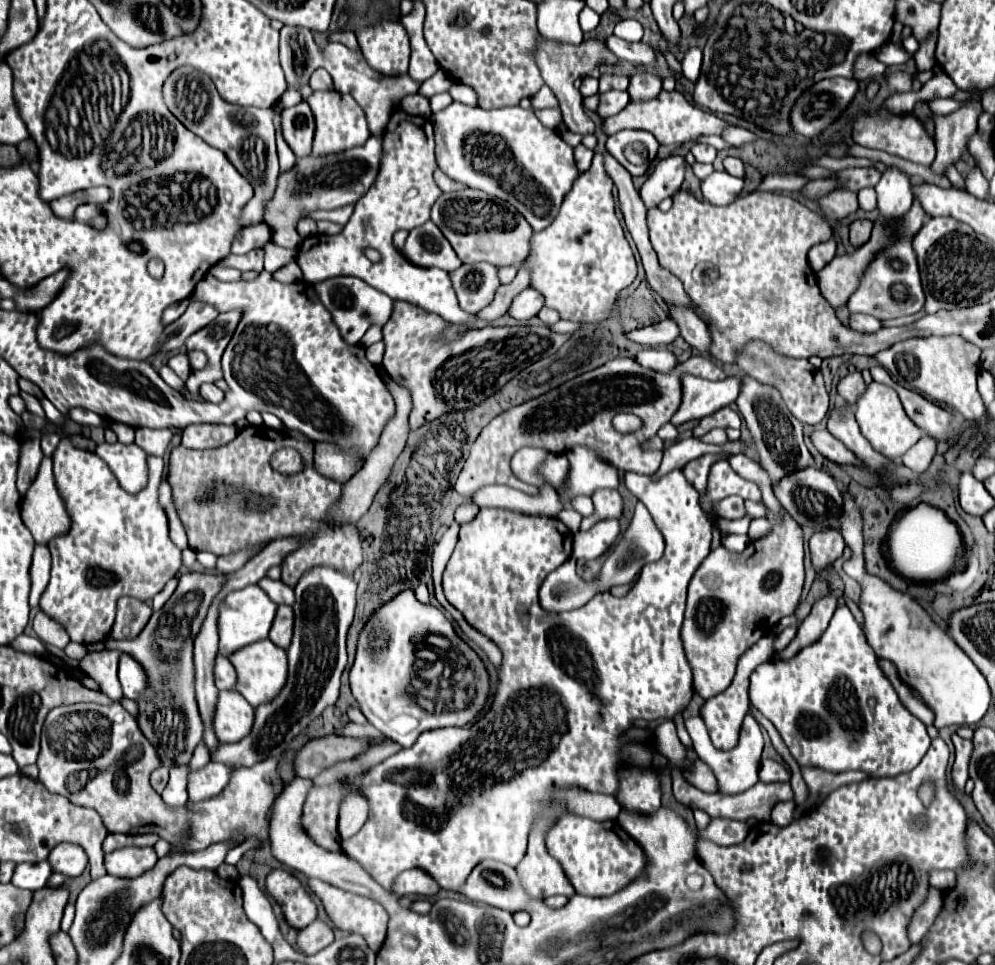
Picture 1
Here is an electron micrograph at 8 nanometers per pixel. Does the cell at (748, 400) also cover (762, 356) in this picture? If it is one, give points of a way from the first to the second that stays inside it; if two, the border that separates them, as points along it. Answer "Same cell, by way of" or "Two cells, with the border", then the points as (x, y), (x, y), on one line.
Two cells, with the border (741, 373), (753, 377), (758, 382), (777, 387), (786, 408), (789, 408), (790, 414), (793, 414), (804, 424)

